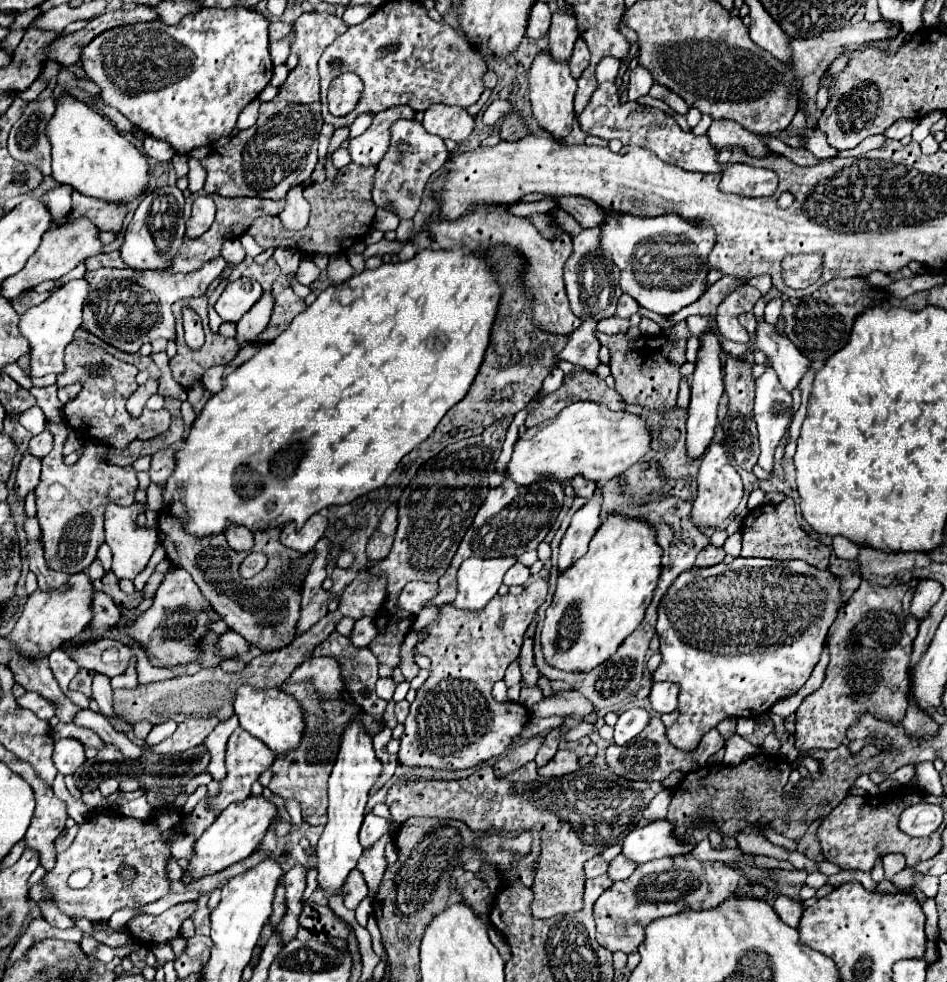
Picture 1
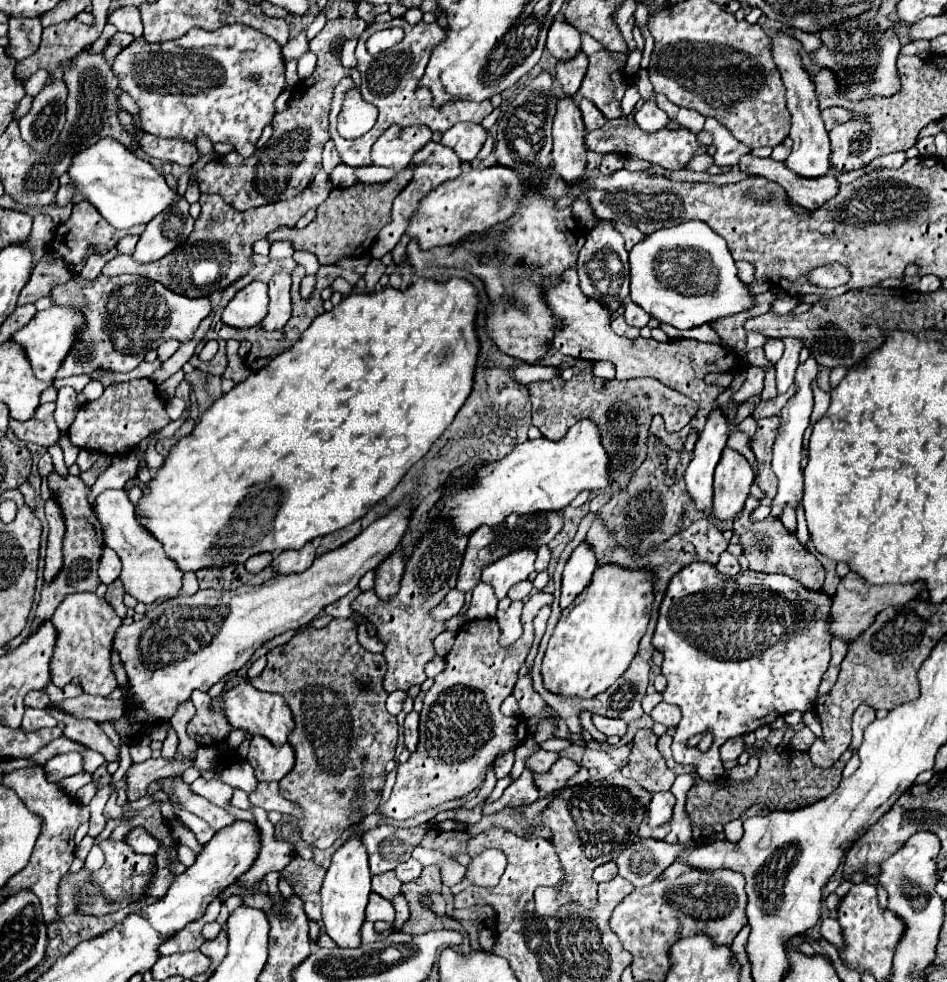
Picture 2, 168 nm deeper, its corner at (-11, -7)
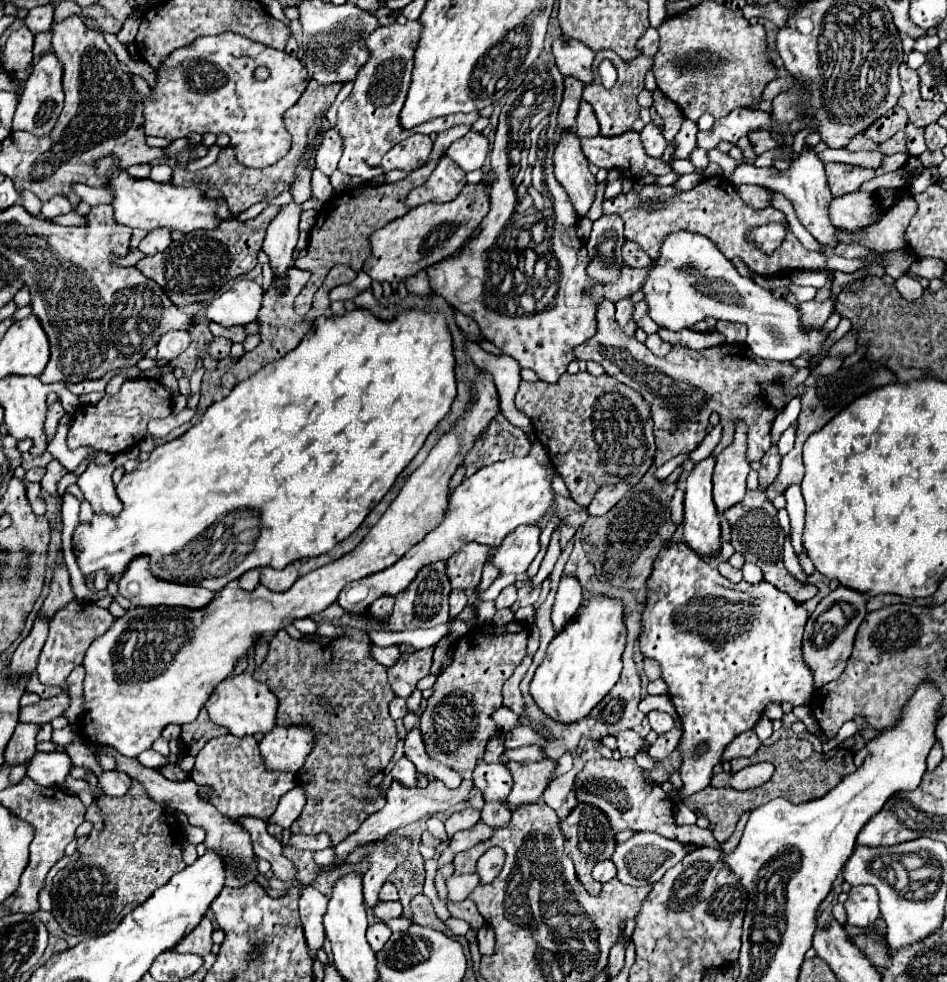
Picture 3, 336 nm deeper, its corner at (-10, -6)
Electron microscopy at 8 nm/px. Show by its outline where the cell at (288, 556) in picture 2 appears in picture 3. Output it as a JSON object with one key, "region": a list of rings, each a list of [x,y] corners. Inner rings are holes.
{"region":[[[291,562],[283,570],[261,568],[261,582],[271,590],[287,590],[299,578],[299,562]]]}

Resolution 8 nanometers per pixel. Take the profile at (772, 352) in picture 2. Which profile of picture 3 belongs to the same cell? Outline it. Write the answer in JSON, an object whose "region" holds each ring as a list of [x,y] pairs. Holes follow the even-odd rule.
{"region":[[[677,230],[665,238],[659,258],[651,262],[651,270],[641,284],[641,292],[645,294],[649,318],[673,332],[691,328],[705,318],[747,324],[747,344],[759,358],[783,362],[799,358],[801,352],[815,356],[827,336],[819,328],[805,332],[799,326],[799,310],[795,306],[773,298],[771,290],[741,276],[733,262],[727,260],[713,242],[705,240],[703,234],[693,234],[689,230]]]}

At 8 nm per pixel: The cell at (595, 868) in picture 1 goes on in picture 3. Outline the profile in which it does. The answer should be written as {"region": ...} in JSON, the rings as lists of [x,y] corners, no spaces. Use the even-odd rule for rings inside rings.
{"region":[[[603,860],[593,868],[593,878],[597,882],[609,882],[611,878],[615,878],[615,864],[613,860]]]}

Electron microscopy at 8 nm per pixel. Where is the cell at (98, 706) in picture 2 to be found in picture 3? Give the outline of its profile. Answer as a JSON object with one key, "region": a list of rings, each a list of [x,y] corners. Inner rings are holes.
{"region":[[[61,692],[59,696],[39,700],[37,704],[31,704],[31,706],[23,706],[19,712],[19,722],[45,724],[45,722],[51,722],[53,718],[65,714],[67,708],[69,708],[69,694]]]}

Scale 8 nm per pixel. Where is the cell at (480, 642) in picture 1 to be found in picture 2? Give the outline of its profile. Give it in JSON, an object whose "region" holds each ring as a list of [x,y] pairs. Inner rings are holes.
{"region":[[[534,593],[530,599],[526,599],[524,609],[522,609],[522,637],[512,643],[510,647],[502,647],[498,643],[500,637],[500,627],[494,617],[488,619],[478,619],[478,621],[468,621],[460,627],[456,635],[456,643],[446,655],[446,669],[434,677],[434,685],[424,697],[424,709],[420,713],[420,743],[418,749],[410,755],[406,763],[400,763],[398,767],[398,777],[396,785],[392,789],[390,799],[382,805],[380,813],[382,817],[394,819],[394,821],[406,821],[418,813],[424,813],[430,807],[436,807],[444,801],[460,799],[466,797],[470,791],[482,785],[484,773],[490,765],[494,765],[496,757],[512,751],[518,747],[518,743],[526,737],[526,725],[524,719],[508,719],[500,713],[500,703],[508,697],[508,691],[512,691],[516,679],[518,679],[518,669],[522,667],[532,641],[534,641],[534,627],[532,619],[536,613],[552,603],[550,593]]]}

